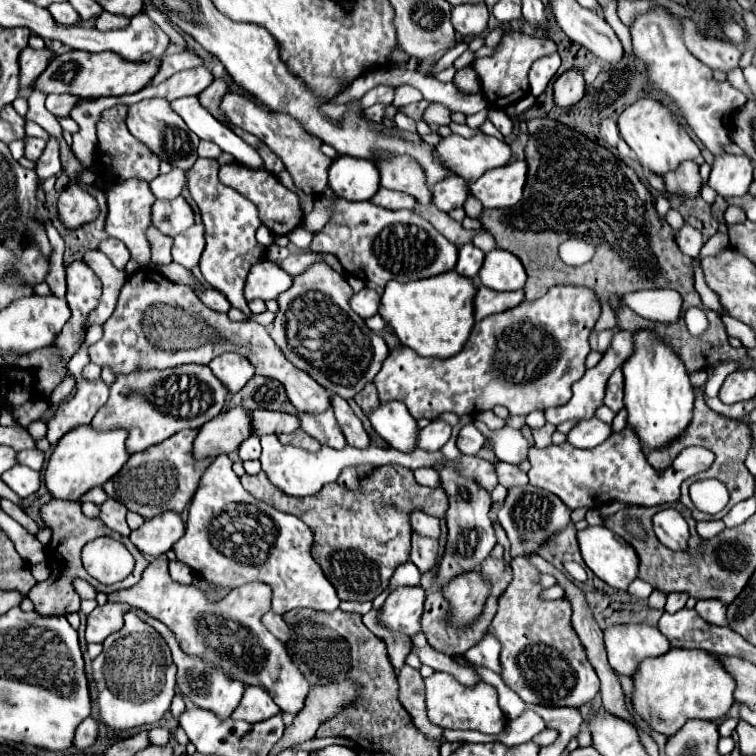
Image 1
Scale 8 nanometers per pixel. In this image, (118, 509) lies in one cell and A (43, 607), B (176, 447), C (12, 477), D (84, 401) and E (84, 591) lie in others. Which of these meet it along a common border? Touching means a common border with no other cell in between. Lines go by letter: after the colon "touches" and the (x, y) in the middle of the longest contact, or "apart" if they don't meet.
A: touches (112, 529)
B: touches (120, 502)
C: apart
D: apart
E: apart

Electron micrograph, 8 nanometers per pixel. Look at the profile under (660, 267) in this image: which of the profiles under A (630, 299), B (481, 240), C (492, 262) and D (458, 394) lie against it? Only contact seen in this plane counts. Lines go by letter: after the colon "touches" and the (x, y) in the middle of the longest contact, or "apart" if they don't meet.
A: touches (658, 288)
B: touches (491, 236)
C: touches (520, 262)
D: touches (567, 284)

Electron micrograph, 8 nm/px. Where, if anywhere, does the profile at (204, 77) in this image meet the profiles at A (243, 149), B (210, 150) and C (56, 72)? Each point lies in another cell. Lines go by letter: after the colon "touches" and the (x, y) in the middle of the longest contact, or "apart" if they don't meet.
A: touches (183, 96)
B: apart
C: touches (134, 92)

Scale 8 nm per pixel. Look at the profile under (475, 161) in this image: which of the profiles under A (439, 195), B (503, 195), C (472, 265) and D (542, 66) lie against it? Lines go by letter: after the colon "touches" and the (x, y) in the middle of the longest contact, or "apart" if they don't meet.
A: touches (463, 177)
B: touches (484, 172)
C: apart
D: apart

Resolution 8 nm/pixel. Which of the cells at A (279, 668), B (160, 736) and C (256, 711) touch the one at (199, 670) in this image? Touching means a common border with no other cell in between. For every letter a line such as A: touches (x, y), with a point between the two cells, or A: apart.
A: touches (187, 652)
B: apart
C: touches (238, 701)

